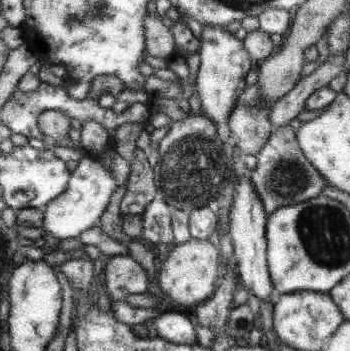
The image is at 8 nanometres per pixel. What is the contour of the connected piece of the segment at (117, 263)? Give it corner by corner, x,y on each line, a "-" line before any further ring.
114,254
104,262
104,283
111,303
124,300
127,294
141,294
150,289
147,272
129,255

